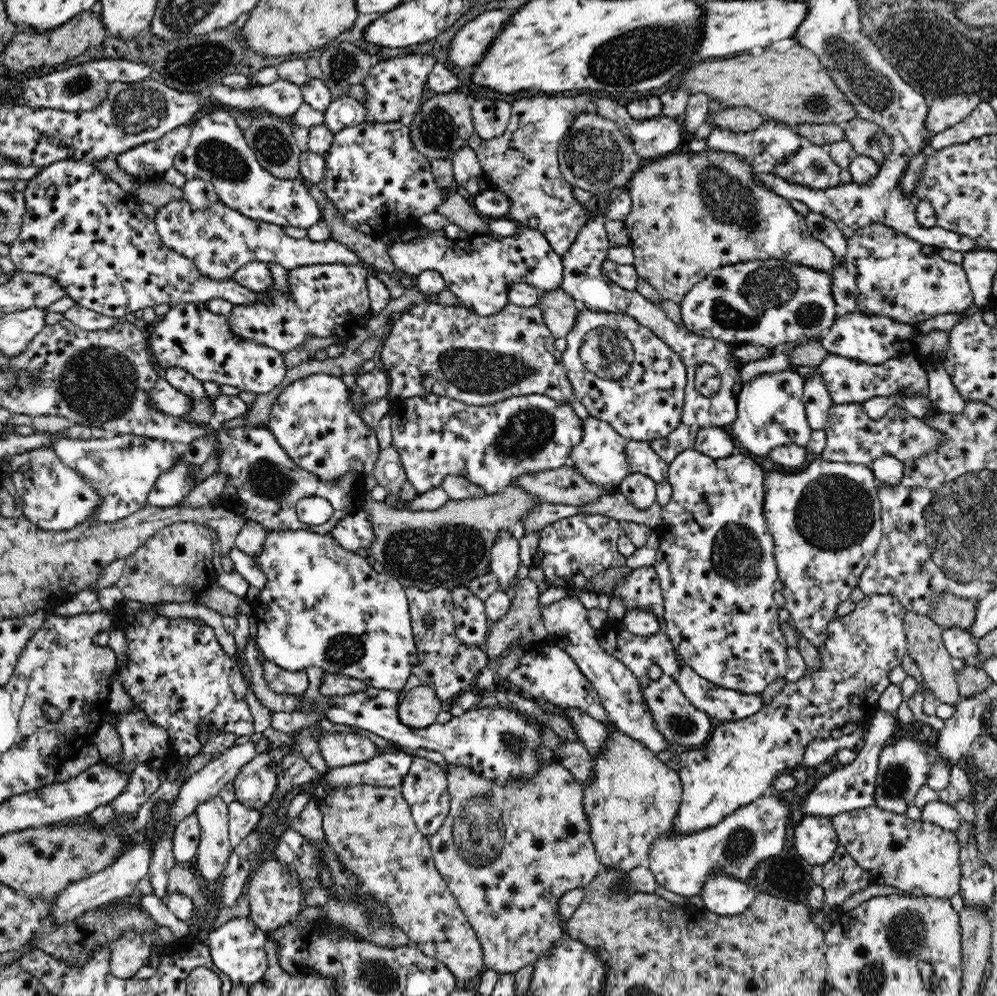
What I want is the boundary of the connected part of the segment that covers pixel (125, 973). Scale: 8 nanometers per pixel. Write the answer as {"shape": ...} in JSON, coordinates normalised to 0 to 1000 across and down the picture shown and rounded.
{"shape":[[[128,936],[114,946],[109,956],[112,978],[120,984],[133,984],[141,980],[144,969],[151,957],[151,949],[139,938]]]}

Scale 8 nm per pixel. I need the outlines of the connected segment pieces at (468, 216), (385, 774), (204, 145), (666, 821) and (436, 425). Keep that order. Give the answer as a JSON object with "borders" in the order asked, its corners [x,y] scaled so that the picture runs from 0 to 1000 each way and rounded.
{"borders":[[[[455,190],[446,191],[436,210],[436,213],[447,217],[450,224],[461,227],[469,235],[492,234],[489,223],[479,216],[467,194]]],[[[409,753],[382,756],[364,766],[345,768],[329,773],[328,783],[339,788],[373,786],[379,789],[399,789],[405,785],[416,759]]],[[[230,109],[227,110],[229,112],[215,112],[215,114],[207,115],[192,127],[190,145],[175,161],[174,168],[183,177],[186,177],[188,182],[200,179],[205,183],[214,185],[217,194],[219,194],[220,201],[248,219],[269,223],[283,229],[285,227],[297,227],[298,229],[307,229],[309,231],[313,227],[320,225],[324,221],[322,209],[319,207],[313,194],[311,194],[307,184],[303,182],[303,179],[281,181],[267,173],[263,166],[259,164],[255,153],[248,145],[246,137],[234,116],[235,113]]],[[[612,722],[604,725],[607,734],[607,746],[601,756],[592,756],[593,780],[584,784],[585,814],[592,830],[592,843],[602,867],[607,871],[630,876],[642,868],[648,868],[652,849],[674,832],[685,796],[685,787],[681,774],[675,774],[646,746],[626,736]]],[[[431,395],[422,399],[404,401],[398,406],[398,408],[399,411],[394,413],[392,418],[393,443],[391,448],[399,454],[399,458],[401,459],[401,464],[405,474],[407,475],[408,481],[411,482],[418,494],[423,496],[425,496],[425,494],[429,494],[429,492],[433,492],[433,490],[441,489],[444,480],[450,476],[467,479],[467,481],[473,483],[475,486],[485,489],[485,491],[487,491],[487,493],[491,496],[504,494],[504,492],[510,488],[511,484],[516,479],[522,478],[523,476],[548,471],[557,471],[569,467],[572,453],[579,444],[582,444],[584,436],[583,421],[580,417],[578,417],[578,415],[576,415],[576,413],[574,413],[574,410],[568,405],[559,403],[558,401],[552,400],[546,396],[517,398],[496,404],[495,406],[489,408],[477,408],[469,407],[452,401],[451,399],[444,399]]]]}

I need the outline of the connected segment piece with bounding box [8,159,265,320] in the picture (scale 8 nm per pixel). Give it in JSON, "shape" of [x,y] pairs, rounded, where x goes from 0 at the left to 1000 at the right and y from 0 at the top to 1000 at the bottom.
{"shape":[[[72,160],[59,161],[58,163],[53,163],[43,168],[35,177],[29,181],[25,181],[25,184],[26,187],[23,191],[25,199],[23,227],[21,228],[18,242],[9,245],[8,258],[17,267],[17,272],[27,273],[28,275],[40,275],[51,279],[53,283],[64,292],[65,297],[74,301],[75,305],[93,311],[98,315],[127,321],[131,314],[136,313],[136,311],[146,311],[146,309],[153,310],[154,307],[162,307],[162,305],[175,308],[185,305],[206,305],[210,301],[229,301],[229,303],[232,303],[234,306],[238,306],[247,305],[266,298],[262,294],[257,294],[245,289],[245,287],[241,287],[234,279],[225,281],[211,279],[209,276],[205,276],[201,273],[201,270],[197,268],[197,264],[195,264],[193,260],[175,256],[174,252],[163,244],[161,237],[158,235],[155,221],[149,219],[140,209],[135,195],[127,194],[118,184],[108,179],[108,176],[100,173],[100,170],[98,170],[96,166]]]}

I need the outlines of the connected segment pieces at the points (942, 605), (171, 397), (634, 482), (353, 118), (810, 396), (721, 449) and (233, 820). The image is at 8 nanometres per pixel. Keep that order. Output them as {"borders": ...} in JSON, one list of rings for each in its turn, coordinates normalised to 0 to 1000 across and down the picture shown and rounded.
{"borders":[[[[953,595],[942,597],[938,601],[938,616],[935,622],[945,632],[955,629],[972,634],[979,620],[980,605],[981,602],[963,601]]],[[[160,380],[150,394],[150,407],[166,416],[185,418],[193,414],[195,401],[174,389],[165,380]]],[[[633,474],[626,480],[620,492],[640,512],[650,512],[659,504],[658,485],[645,476]]],[[[355,97],[337,98],[326,113],[326,127],[335,135],[368,121],[366,106]]],[[[821,378],[806,380],[805,403],[812,429],[814,432],[824,432],[837,404]]],[[[710,428],[701,432],[693,451],[718,462],[732,460],[740,454],[733,437],[728,435],[726,429],[720,428]]],[[[239,803],[228,807],[228,812],[230,815],[230,842],[232,848],[237,850],[259,829],[259,822],[264,815],[255,813],[253,810],[249,811]]]]}

